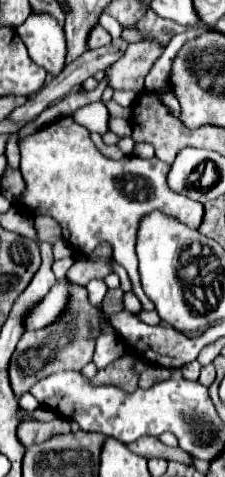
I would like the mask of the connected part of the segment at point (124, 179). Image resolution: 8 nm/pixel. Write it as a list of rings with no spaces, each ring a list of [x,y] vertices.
[[[64,116],[24,138],[20,142],[20,156],[20,172],[26,182],[24,206],[28,212],[34,216],[52,216],[62,227],[64,240],[82,254],[92,254],[98,244],[108,242],[112,246],[114,260],[126,268],[132,290],[142,308],[152,310],[152,302],[144,294],[138,276],[136,234],[140,220],[150,212],[160,210],[162,214],[184,222],[188,228],[198,230],[204,218],[204,204],[176,194],[166,182],[170,166],[158,158],[142,160],[124,156],[122,160],[110,160],[102,156],[90,140],[90,132],[72,116]]]

